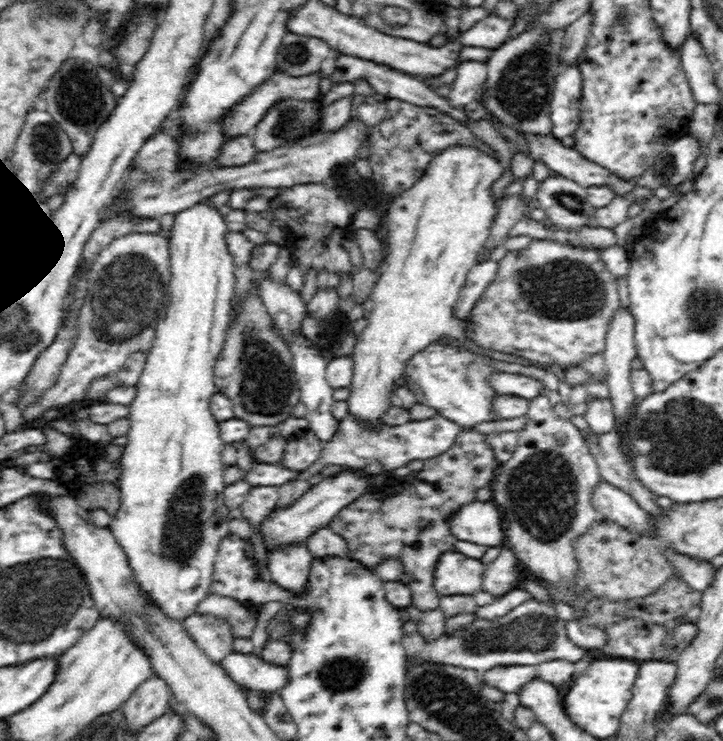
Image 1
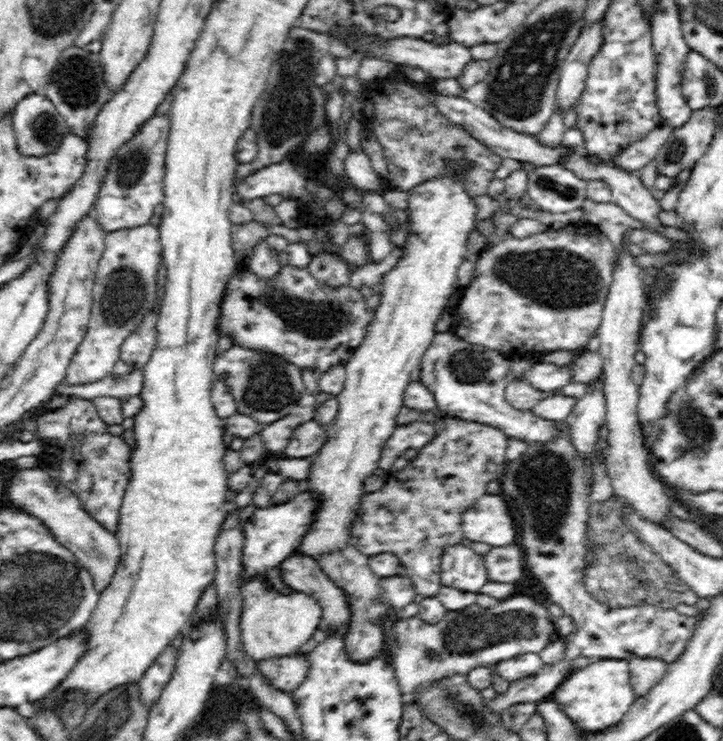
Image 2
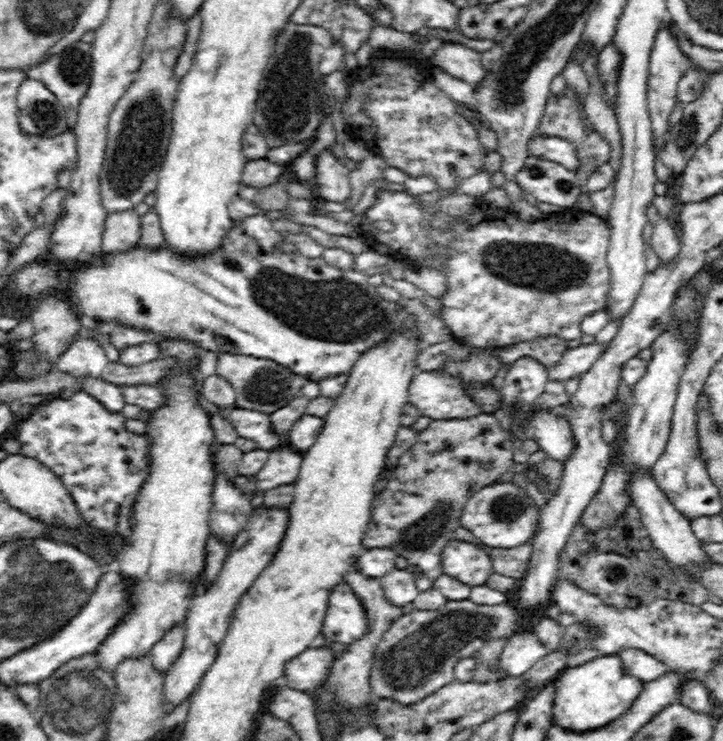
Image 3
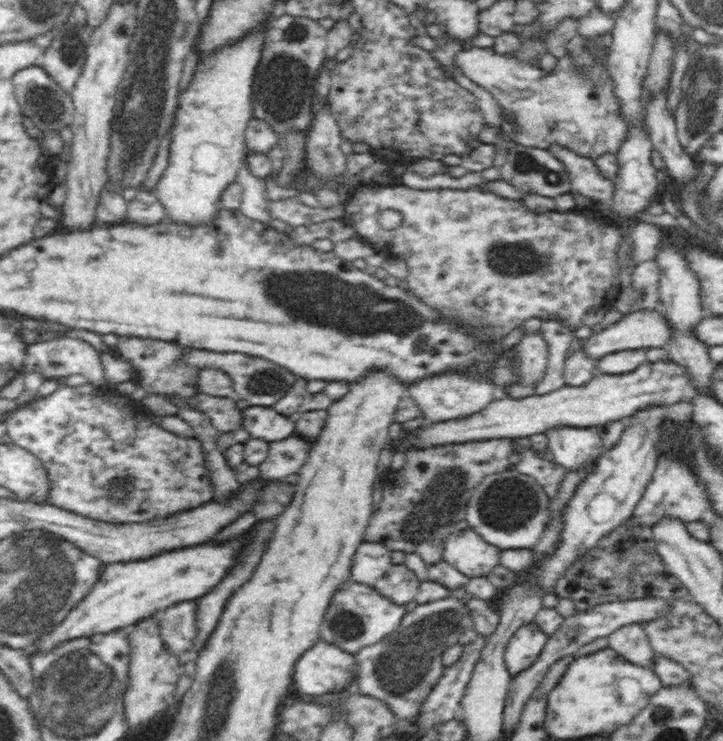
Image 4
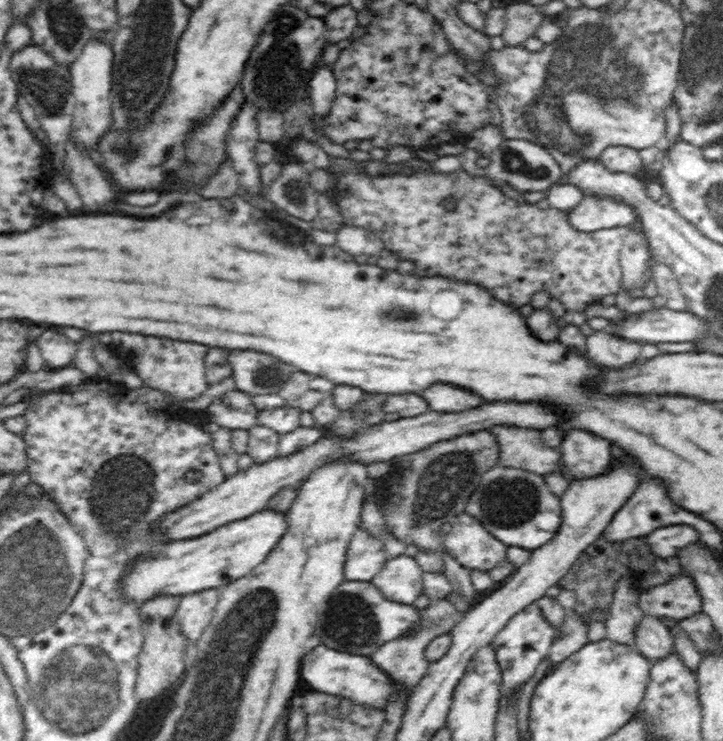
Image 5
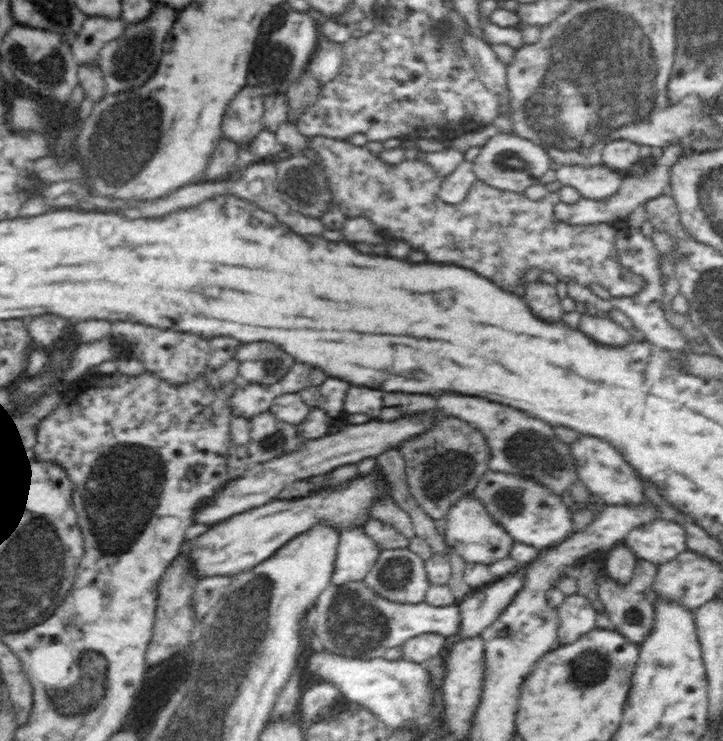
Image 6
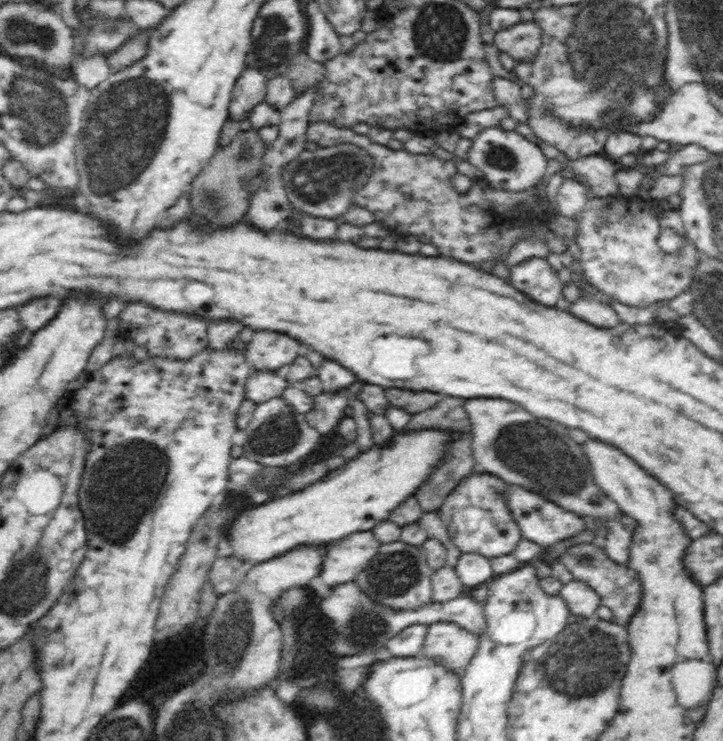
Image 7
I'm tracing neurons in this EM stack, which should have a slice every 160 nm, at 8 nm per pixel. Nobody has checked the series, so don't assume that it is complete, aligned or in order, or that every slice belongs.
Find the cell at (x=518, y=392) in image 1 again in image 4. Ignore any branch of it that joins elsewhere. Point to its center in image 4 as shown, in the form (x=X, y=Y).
(x=644, y=329)

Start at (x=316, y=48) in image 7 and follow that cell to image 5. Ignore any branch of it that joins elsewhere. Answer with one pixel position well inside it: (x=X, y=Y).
(x=323, y=82)

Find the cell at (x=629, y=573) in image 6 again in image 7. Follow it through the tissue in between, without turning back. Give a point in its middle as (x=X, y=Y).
(x=507, y=441)

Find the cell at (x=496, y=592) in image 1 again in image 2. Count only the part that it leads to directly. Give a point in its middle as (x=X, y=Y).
(x=504, y=565)

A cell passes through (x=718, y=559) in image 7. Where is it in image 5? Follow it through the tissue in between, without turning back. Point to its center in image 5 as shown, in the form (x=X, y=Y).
(x=679, y=599)

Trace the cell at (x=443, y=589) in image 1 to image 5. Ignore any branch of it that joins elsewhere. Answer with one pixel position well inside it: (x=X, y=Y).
(x=468, y=542)

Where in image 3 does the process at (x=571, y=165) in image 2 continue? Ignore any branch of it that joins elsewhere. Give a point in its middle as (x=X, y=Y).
(x=665, y=242)

